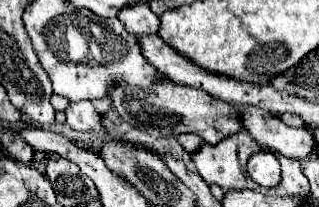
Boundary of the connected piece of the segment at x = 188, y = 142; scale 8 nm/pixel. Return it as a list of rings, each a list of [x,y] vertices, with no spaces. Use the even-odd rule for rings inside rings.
[[[179,134],[177,140],[179,140],[179,144],[181,144],[189,154],[197,152],[197,150],[203,146],[203,138],[197,136],[197,134]]]

